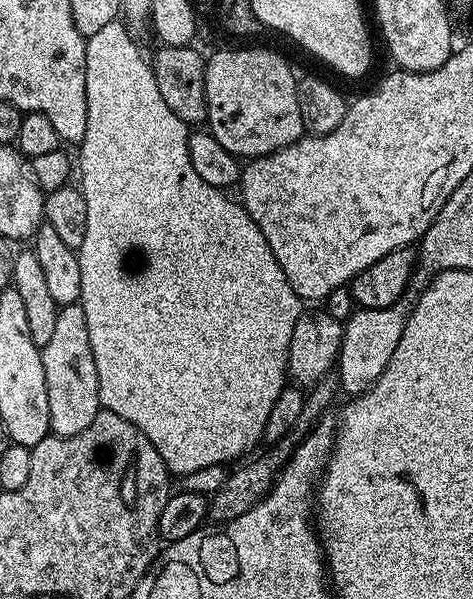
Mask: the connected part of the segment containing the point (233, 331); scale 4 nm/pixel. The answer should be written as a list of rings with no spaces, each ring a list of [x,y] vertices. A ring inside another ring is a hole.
[[[115,19],[86,38],[88,127],[77,150],[78,157],[76,153],[76,173],[82,176],[80,188],[84,203],[88,203],[88,228],[84,230],[84,243],[76,250],[80,263],[80,304],[88,318],[88,340],[92,342],[92,355],[96,359],[102,408],[138,428],[148,443],[160,451],[160,459],[164,459],[171,474],[185,475],[204,467],[226,465],[237,457],[245,458],[245,453],[258,440],[263,440],[272,403],[276,403],[280,391],[288,385],[288,347],[292,343],[292,327],[296,327],[296,319],[304,312],[304,302],[292,291],[288,275],[280,271],[280,263],[276,263],[276,255],[272,255],[272,247],[268,247],[268,239],[264,239],[264,231],[256,227],[252,215],[235,198],[233,201],[226,197],[230,195],[212,187],[212,183],[204,183],[196,175],[196,167],[192,167],[188,155],[191,130],[164,103],[151,62],[138,50],[125,28],[121,20]]]

